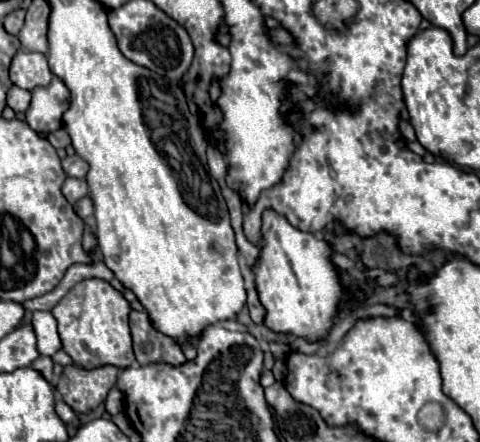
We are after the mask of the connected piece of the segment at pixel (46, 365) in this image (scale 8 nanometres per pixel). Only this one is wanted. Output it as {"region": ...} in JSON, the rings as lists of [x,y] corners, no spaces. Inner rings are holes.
{"region":[[[39,356],[31,366],[39,370],[49,382],[53,382],[53,360],[49,356]]]}

